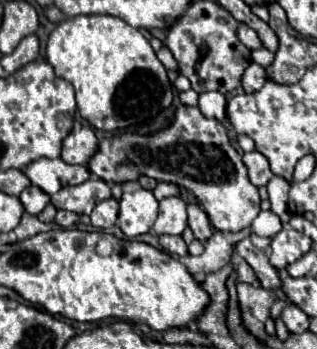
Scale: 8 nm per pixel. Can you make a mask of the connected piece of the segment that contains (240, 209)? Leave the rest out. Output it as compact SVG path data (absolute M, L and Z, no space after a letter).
M180 105L174 121L152 133L118 133L104 137L88 161L88 171L106 183L138 181L142 175L174 183L192 193L204 207L212 225L220 231L240 231L260 213L258 187L248 179L240 153L232 147L226 127L218 119L206 119L198 107Z

